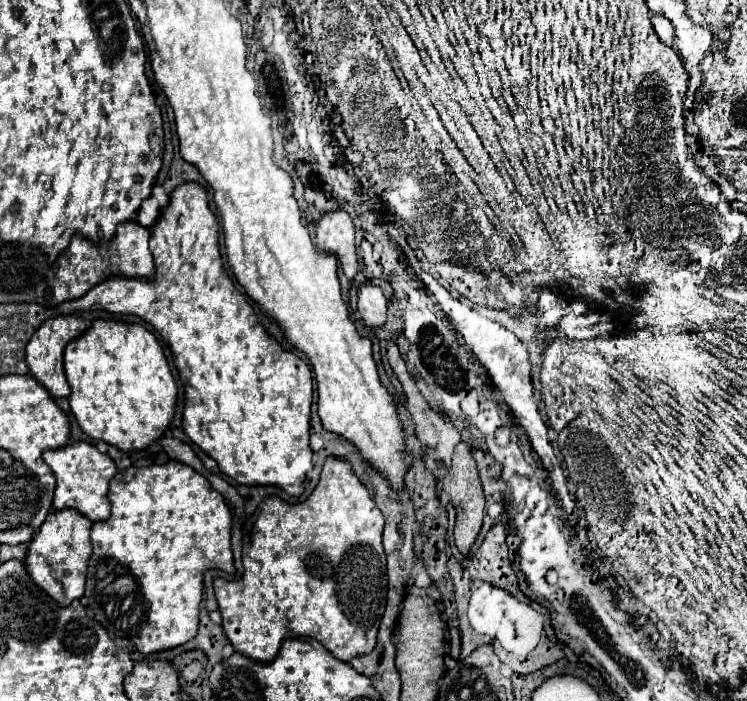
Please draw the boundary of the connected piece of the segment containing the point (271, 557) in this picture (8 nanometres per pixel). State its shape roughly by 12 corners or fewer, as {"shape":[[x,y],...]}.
{"shape":[[344,458],[245,519],[214,578],[236,652],[374,648],[384,516]]}

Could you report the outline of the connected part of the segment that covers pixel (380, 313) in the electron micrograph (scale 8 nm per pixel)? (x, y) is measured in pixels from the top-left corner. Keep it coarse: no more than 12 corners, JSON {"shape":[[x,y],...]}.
{"shape":[[364,284],[358,292],[358,312],[364,328],[386,322],[382,290]]}

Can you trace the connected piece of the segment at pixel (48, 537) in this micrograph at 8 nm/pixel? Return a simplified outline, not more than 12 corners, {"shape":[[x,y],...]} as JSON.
{"shape":[[54,510],[24,568],[60,606],[84,594],[92,522]]}

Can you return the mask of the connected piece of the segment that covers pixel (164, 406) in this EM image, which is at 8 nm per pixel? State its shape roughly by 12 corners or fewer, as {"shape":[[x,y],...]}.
{"shape":[[142,324],[64,350],[72,414],[124,452],[164,434],[178,388]]}

